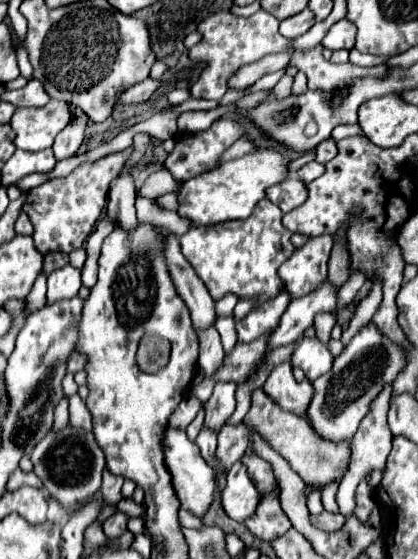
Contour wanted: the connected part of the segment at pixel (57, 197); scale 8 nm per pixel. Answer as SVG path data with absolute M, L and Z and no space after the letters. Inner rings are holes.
M127 149L123 153L107 155L89 165L81 165L71 175L61 177L61 179L51 179L27 193L23 211L29 215L29 219L35 227L33 241L35 241L35 247L39 253L43 253L43 255L47 251L71 253L73 249L83 247L85 239L93 231L95 221L101 217L101 213L107 205L109 183L119 175L129 153L131 153L131 149Z

